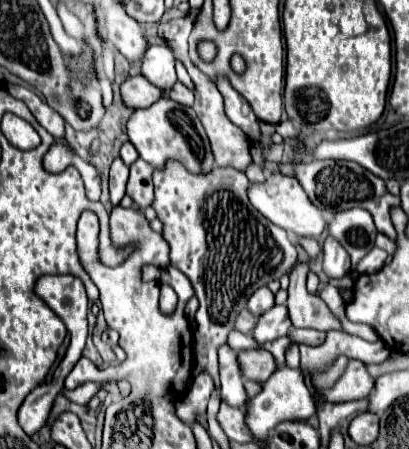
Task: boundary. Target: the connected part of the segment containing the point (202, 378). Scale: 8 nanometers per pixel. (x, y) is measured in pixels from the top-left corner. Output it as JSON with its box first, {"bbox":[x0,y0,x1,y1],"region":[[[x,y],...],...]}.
{"bbox":[176,374,214,424],"region":[[[200,374],[194,378],[190,392],[176,404],[176,414],[182,422],[194,424],[198,416],[206,414],[206,404],[214,392],[214,382],[208,374]]]}

